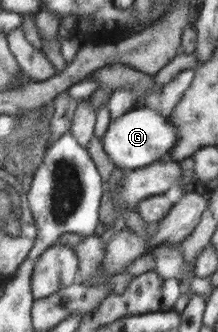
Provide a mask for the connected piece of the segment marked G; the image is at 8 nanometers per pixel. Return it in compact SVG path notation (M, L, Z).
M147 107L133 108L118 118L110 119L108 128L102 136L102 148L113 166L126 171L150 166L160 162L171 152L178 141L178 129L171 124L168 116Z

